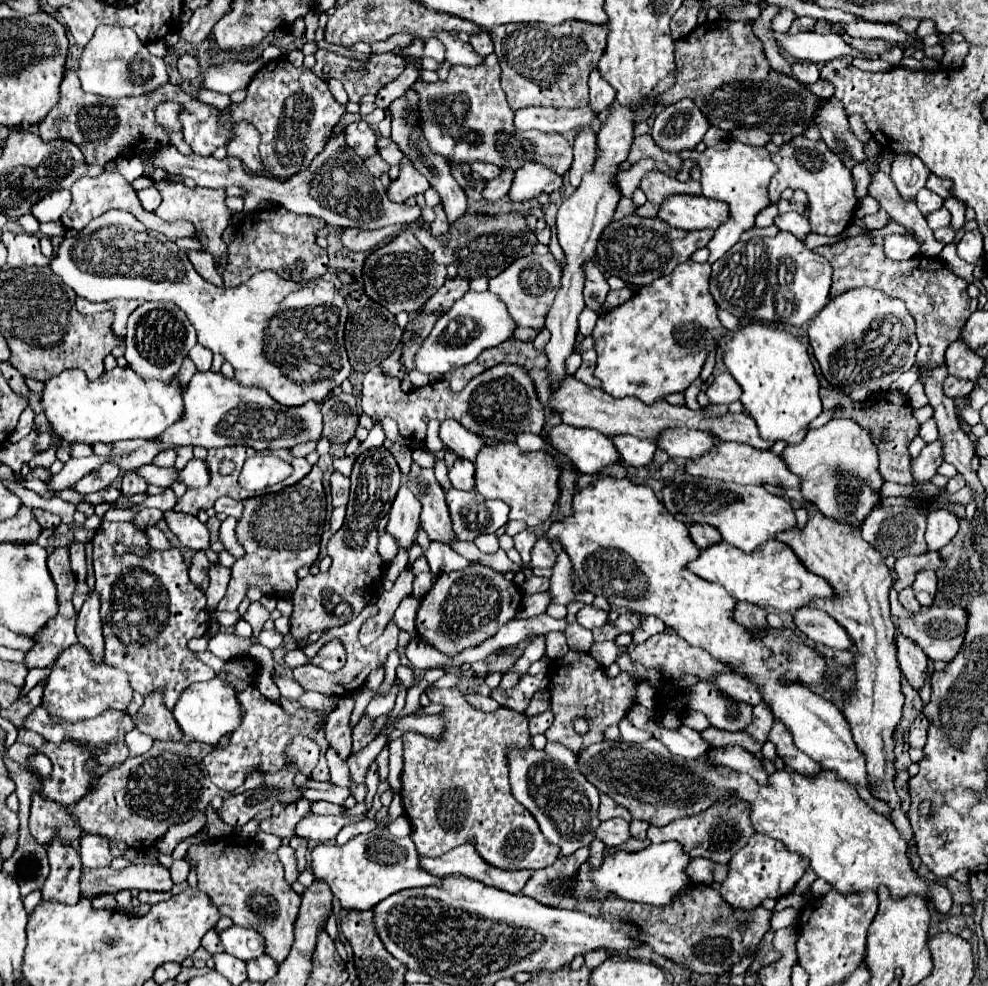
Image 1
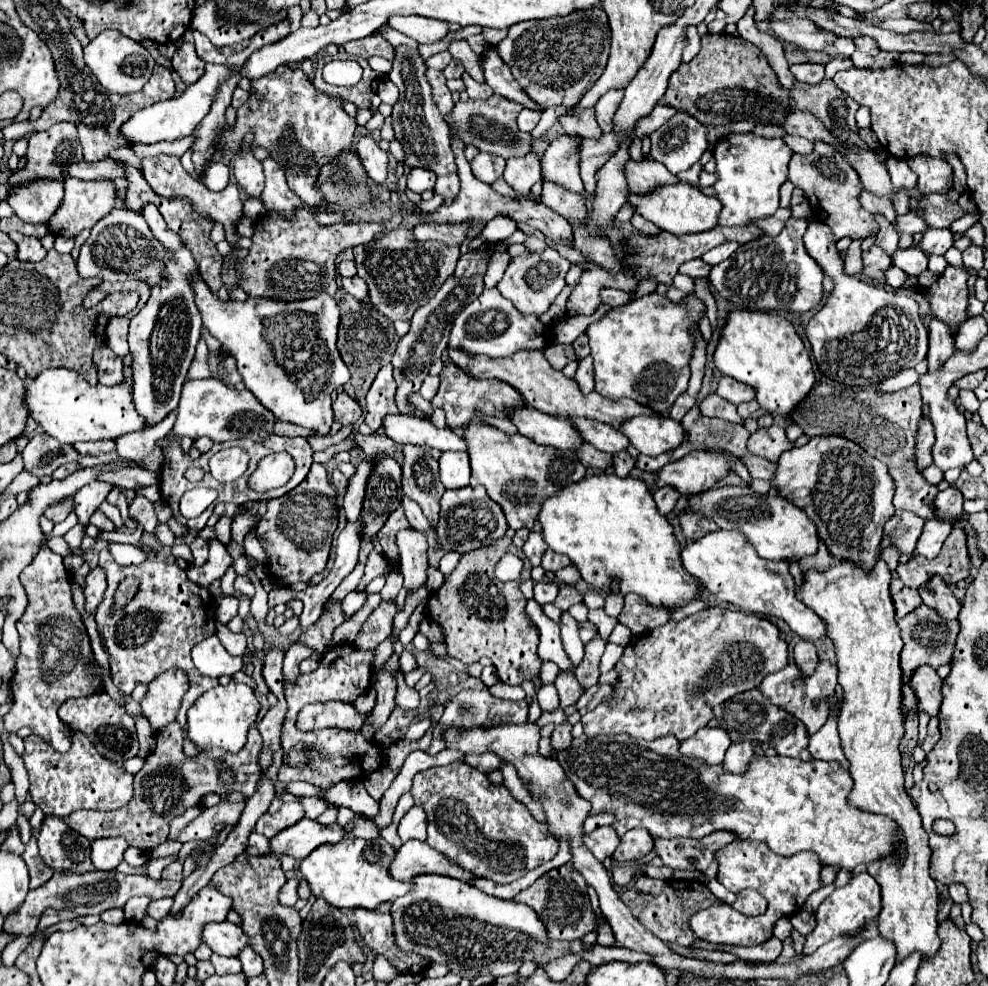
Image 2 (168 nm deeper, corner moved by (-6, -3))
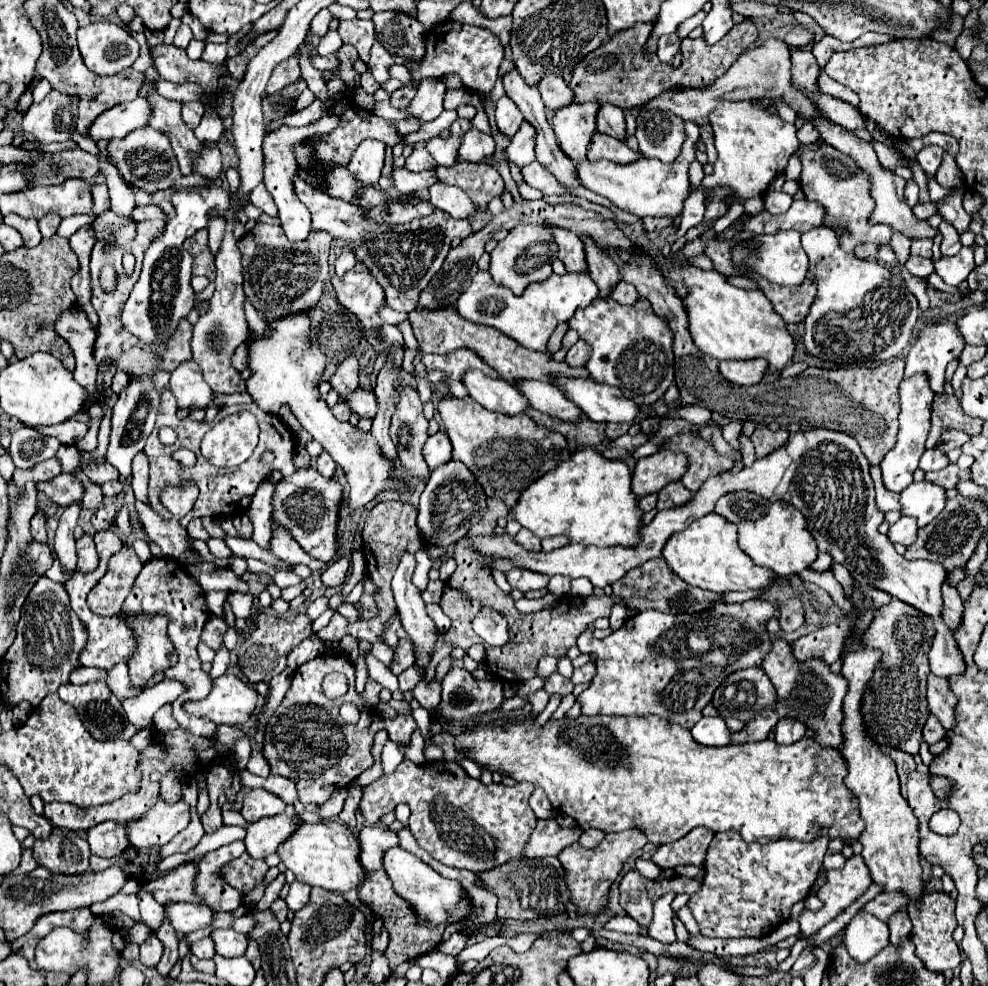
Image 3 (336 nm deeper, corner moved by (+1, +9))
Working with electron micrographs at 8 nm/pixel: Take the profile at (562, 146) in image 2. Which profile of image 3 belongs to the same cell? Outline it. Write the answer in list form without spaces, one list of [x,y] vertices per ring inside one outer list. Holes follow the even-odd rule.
[[[580,103],[562,107],[552,119],[552,127],[560,141],[562,151],[574,159],[584,161],[590,139],[596,131],[596,111],[600,103]]]

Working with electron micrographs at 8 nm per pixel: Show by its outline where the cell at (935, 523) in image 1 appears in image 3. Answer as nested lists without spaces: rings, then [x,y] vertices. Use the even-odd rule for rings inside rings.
[[[900,517],[894,525],[890,525],[888,529],[888,541],[890,543],[900,543],[900,545],[910,545],[914,543],[916,539],[916,533],[918,533],[918,527],[916,527],[916,519],[912,517]]]

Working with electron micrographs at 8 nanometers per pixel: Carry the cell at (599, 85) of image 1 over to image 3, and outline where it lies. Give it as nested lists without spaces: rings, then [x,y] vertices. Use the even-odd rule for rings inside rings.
[[[604,103],[598,111],[598,131],[616,137],[620,141],[626,141],[628,135],[624,123],[624,111],[620,107],[614,107],[612,103]]]

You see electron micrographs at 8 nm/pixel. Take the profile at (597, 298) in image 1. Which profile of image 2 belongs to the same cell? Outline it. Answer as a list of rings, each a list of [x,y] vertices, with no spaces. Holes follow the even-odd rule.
[[[603,287],[599,295],[601,295],[601,301],[611,305],[611,307],[619,307],[619,305],[625,305],[625,303],[631,301],[629,293],[619,291],[619,289],[611,289],[611,287]]]

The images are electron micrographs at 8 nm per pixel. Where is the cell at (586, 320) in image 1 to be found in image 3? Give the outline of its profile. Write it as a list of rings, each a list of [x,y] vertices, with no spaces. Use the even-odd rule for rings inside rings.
[[[478,271],[478,275],[472,277],[470,287],[456,301],[456,307],[464,319],[490,325],[514,339],[516,343],[524,345],[526,349],[548,353],[546,345],[556,325],[568,321],[576,313],[576,309],[586,307],[592,299],[596,299],[596,295],[598,287],[592,285],[588,273],[552,273],[546,281],[528,285],[522,295],[514,295],[506,287],[496,285],[488,271]]]

